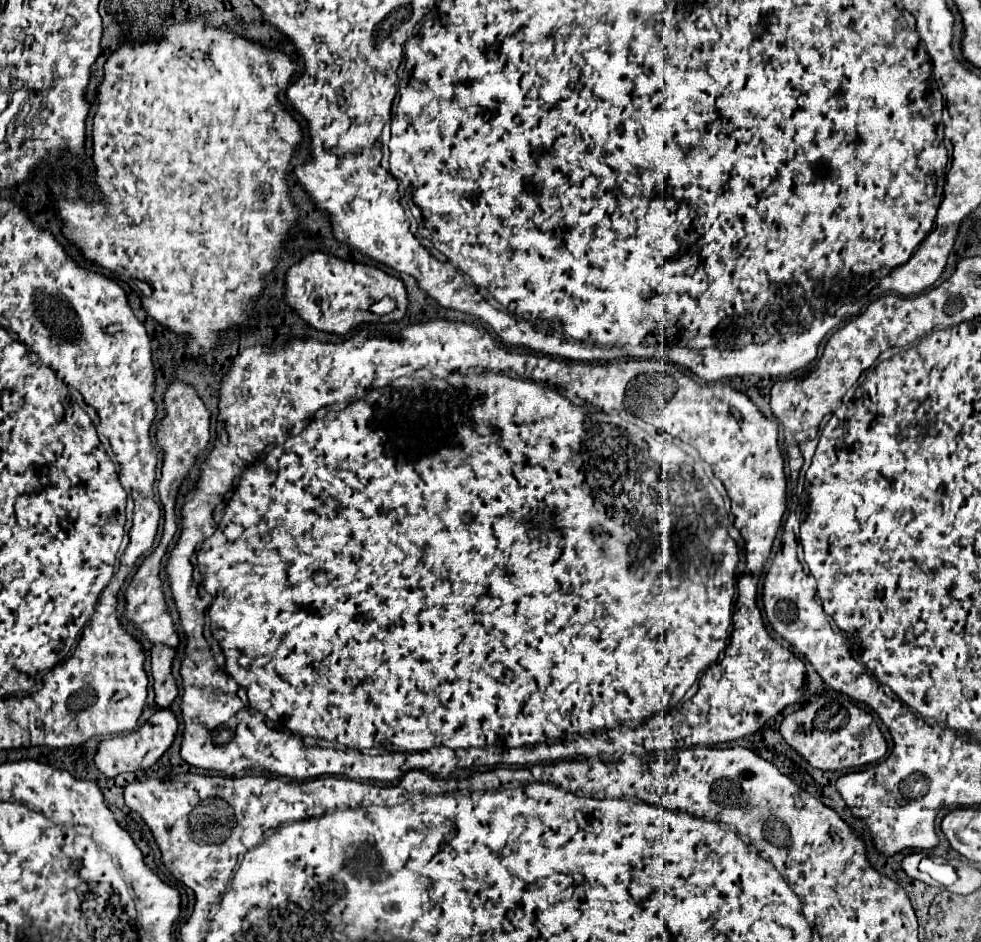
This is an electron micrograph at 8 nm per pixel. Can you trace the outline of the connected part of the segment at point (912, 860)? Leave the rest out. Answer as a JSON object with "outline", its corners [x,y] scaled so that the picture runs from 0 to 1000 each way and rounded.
{"outline":[[[933,904],[933,907],[925,907],[923,911],[920,911],[920,915],[918,915],[918,921],[923,924],[923,928],[925,930],[929,930],[929,932],[935,932],[935,934],[939,934],[939,926],[937,926],[937,915],[939,915],[939,904]]]}

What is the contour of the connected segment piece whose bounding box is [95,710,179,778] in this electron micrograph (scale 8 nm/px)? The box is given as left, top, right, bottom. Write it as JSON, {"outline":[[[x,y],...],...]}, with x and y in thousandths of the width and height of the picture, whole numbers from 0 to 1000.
{"outline":[[[162,754],[142,775],[127,779],[127,781],[107,783],[101,790],[101,796],[97,800],[97,811],[109,826],[117,826],[119,822],[125,822],[125,820],[148,817],[148,815],[156,813],[166,803],[166,798],[176,790],[180,773],[182,773],[182,766],[180,766],[178,758],[174,754]]]}

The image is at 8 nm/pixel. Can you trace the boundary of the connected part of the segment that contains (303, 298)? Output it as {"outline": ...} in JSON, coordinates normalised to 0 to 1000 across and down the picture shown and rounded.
{"outline":[[[327,268],[315,270],[293,289],[291,297],[291,318],[303,333],[323,350],[354,355],[358,348],[374,342],[376,325],[384,318],[396,314],[405,321],[405,329],[394,338],[397,342],[405,342],[415,331],[415,310],[407,295],[392,291],[390,287],[374,280],[352,278],[341,272],[333,272]]]}

